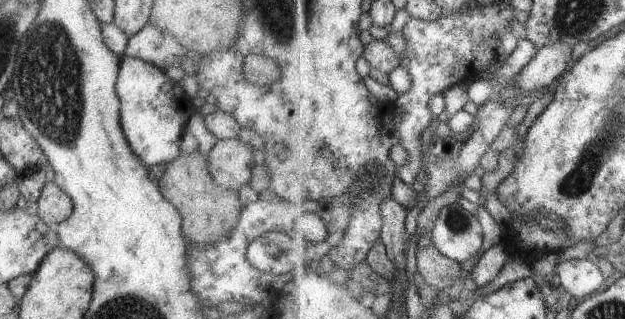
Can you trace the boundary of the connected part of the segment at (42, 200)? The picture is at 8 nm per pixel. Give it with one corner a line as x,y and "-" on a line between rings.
55,182
44,187
37,202
37,215
49,227
57,226
73,213
72,199

